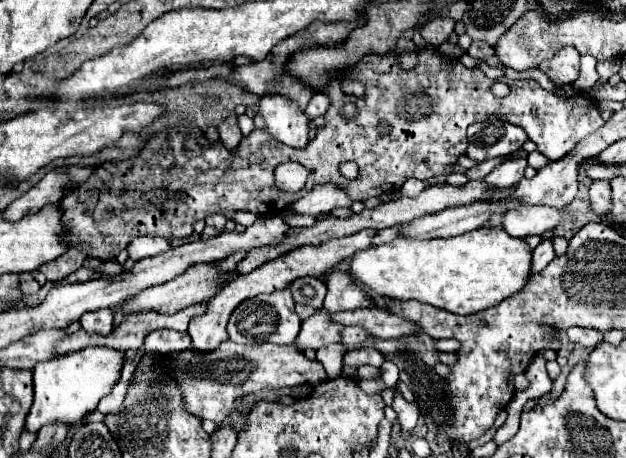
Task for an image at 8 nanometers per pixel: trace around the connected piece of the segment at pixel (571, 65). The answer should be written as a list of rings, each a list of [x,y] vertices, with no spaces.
[[[563,47],[555,57],[543,61],[539,69],[557,85],[569,85],[579,75],[579,53],[573,47]]]

